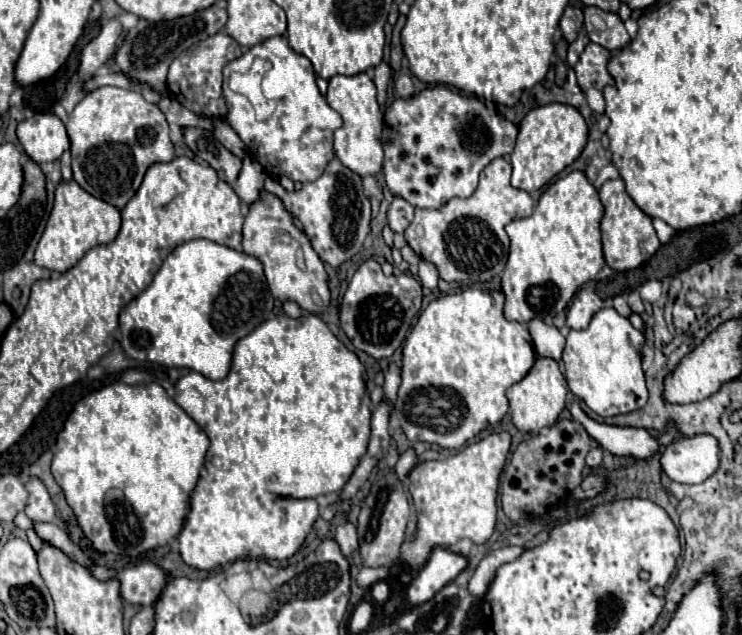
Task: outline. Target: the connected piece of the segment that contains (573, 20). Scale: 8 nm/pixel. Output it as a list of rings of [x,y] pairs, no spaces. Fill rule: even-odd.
[[[567,7],[559,21],[563,37],[571,43],[577,39],[577,33],[583,29],[583,11],[579,7]]]

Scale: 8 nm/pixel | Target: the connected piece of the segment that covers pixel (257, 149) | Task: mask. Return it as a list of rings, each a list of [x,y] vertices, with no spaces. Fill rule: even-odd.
[[[271,37],[267,41],[263,41],[251,47],[245,51],[241,57],[233,60],[225,66],[223,70],[223,95],[227,99],[227,107],[229,107],[229,113],[227,113],[227,123],[233,127],[233,131],[243,139],[251,159],[255,159],[257,163],[263,165],[263,169],[271,175],[271,177],[289,177],[293,181],[299,181],[299,183],[307,183],[307,181],[315,181],[327,167],[327,163],[333,159],[333,131],[343,123],[339,113],[333,111],[329,107],[329,103],[323,99],[323,95],[319,93],[317,89],[317,83],[315,83],[317,75],[313,71],[313,65],[311,61],[305,57],[305,55],[299,55],[295,53],[287,39],[285,37]],[[253,59],[263,59],[263,61],[269,61],[271,63],[271,69],[261,77],[261,93],[265,99],[269,101],[275,101],[275,113],[265,119],[265,121],[257,121],[255,119],[255,111],[251,107],[251,103],[247,103],[247,99],[243,95],[237,95],[231,91],[229,87],[229,79],[231,79],[231,73],[249,73],[251,65],[253,65]]]

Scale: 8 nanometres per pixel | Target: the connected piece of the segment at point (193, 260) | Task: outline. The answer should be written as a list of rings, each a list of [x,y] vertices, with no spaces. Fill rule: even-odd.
[[[193,239],[175,247],[151,285],[119,313],[121,347],[129,359],[185,367],[209,379],[225,379],[233,347],[273,313],[263,265],[241,251]]]

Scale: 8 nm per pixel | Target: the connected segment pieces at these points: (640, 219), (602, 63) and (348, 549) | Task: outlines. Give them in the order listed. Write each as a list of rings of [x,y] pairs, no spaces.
[[[623,179],[605,181],[603,187],[599,189],[599,197],[601,197],[601,203],[605,207],[605,213],[603,213],[603,219],[601,219],[605,263],[613,271],[637,269],[639,265],[649,261],[655,255],[655,251],[661,247],[660,241],[657,239],[657,235],[655,235],[651,217],[647,213],[643,213],[635,205],[635,201],[629,197],[629,193],[625,191]]]
[[[589,43],[585,47],[585,51],[581,53],[581,57],[575,65],[577,83],[579,83],[581,91],[587,91],[589,87],[595,87],[601,91],[603,87],[613,83],[613,77],[607,71],[609,57],[611,57],[611,53],[597,43]]]
[[[349,521],[341,523],[335,529],[335,541],[339,543],[343,555],[349,557],[357,549],[357,527],[353,523],[349,523]]]

